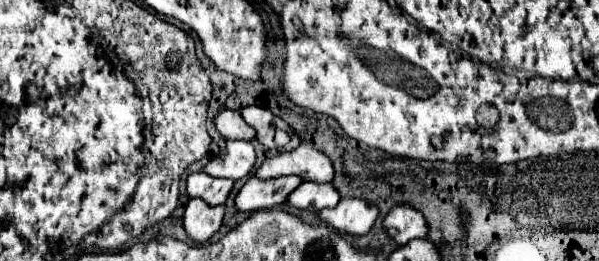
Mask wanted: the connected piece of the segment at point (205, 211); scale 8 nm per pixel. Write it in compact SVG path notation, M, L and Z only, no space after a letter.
M190 199L184 213L184 227L192 241L206 243L222 225L224 205L208 205L202 199Z

